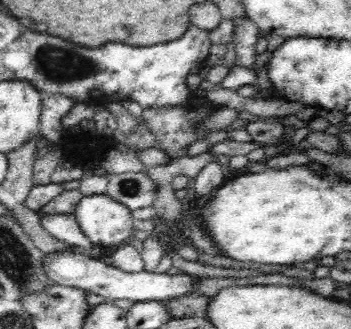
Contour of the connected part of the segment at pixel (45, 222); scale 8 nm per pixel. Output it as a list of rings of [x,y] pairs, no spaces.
[[[73,213],[52,216],[40,214],[40,217],[41,225],[51,236],[61,240],[63,243],[83,247],[88,252],[93,249],[94,245],[85,234],[82,234],[81,228]]]

